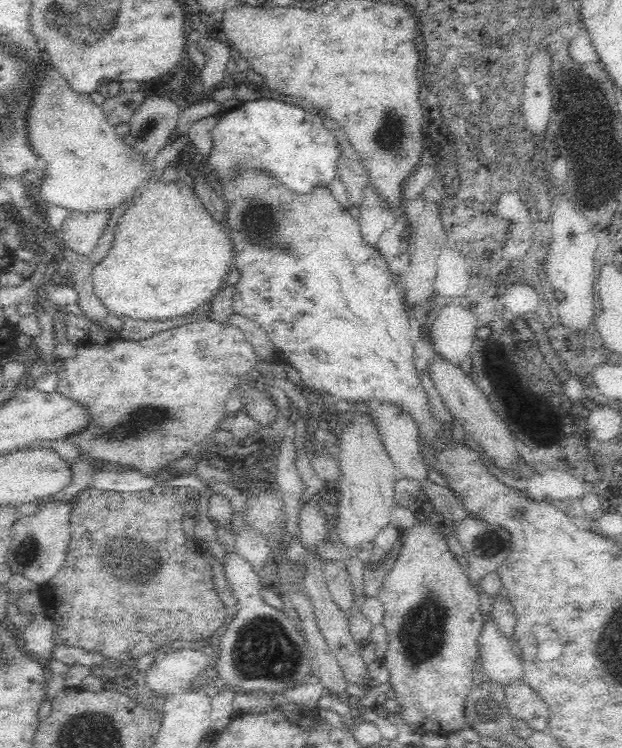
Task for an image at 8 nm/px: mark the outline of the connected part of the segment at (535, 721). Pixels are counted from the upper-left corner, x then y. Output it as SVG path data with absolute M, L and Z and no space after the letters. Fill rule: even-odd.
M526 684L503 686L511 720L522 720L533 731L548 732L549 707Z

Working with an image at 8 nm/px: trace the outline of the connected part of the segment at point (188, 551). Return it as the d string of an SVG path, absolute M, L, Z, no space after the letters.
M92 486L81 490L71 500L70 518L70 543L67 549L66 559L62 569L50 580L48 584L40 588L41 604L44 606L45 614L52 620L55 644L87 649L92 653L100 653L104 659L123 661L138 659L153 650L156 650L166 642L175 640L187 640L192 644L196 640L204 640L216 634L225 627L231 612L224 608L224 604L216 595L212 583L211 566L204 561L201 548L195 541L188 542L184 537L184 526L181 518L184 518L184 505L189 487L152 487L140 492L114 492L109 490L98 490Z

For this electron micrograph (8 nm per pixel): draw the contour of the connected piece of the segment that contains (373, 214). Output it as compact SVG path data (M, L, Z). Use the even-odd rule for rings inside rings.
M371 186L363 190L359 211L357 222L360 236L364 239L364 243L378 251L380 237L384 232L388 232L396 226L399 214L390 210L386 201L378 196L374 187Z

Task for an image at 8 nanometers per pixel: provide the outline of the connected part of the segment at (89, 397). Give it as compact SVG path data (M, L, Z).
M55 237L62 256L69 262L67 276L74 282L73 288L78 294L76 303L83 318L90 322L89 327L83 330L83 337L77 343L74 356L62 360L55 368L58 384L54 391L88 409L88 424L62 440L75 446L78 449L78 458L86 462L88 458L93 458L101 460L103 466L112 463L139 470L144 475L155 475L165 464L182 458L184 453L196 446L200 440L212 436L220 428L227 427L224 421L229 414L225 409L226 400L231 394L237 394L239 381L236 379L256 381L256 370L261 359L248 341L246 331L228 322L216 322L211 318L158 332L138 341L126 341L111 329L100 326L107 316L107 310L94 292L93 262L89 256L70 250L64 246L62 240Z

